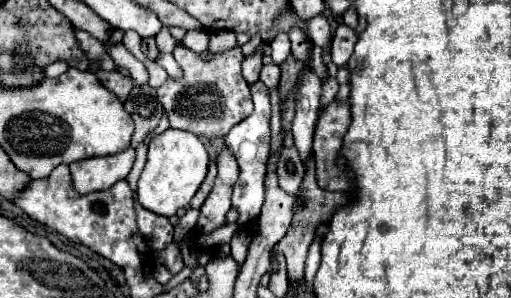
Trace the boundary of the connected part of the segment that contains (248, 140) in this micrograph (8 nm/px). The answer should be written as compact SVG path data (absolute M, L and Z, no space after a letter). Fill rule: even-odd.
M256 82L250 90L252 90L252 100L254 100L252 114L240 124L236 124L236 128L232 128L232 132L224 140L240 166L240 178L234 184L234 194L232 194L232 206L240 212L238 216L240 230L248 226L248 222L254 222L260 216L260 208L264 204L266 164L270 156L270 92L262 82Z

